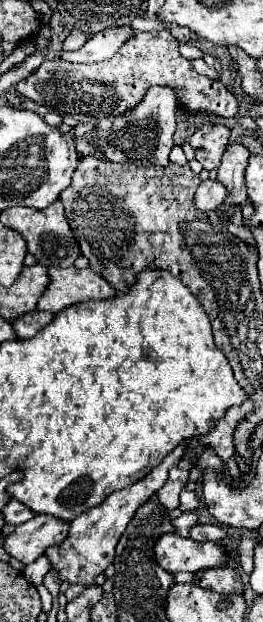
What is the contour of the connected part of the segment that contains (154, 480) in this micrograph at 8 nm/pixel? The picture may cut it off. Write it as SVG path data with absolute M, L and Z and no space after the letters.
M182 442L176 450L172 450L172 454L168 454L164 458L164 462L160 466L156 466L156 470L152 470L152 474L148 474L148 478L142 478L140 482L134 482L132 486L118 490L116 494L108 496L100 506L86 510L84 514L80 514L80 518L76 518L76 522L70 522L66 540L60 546L46 550L50 566L52 566L52 570L58 570L60 580L70 582L70 584L88 586L112 564L116 542L120 540L120 534L126 530L128 522L132 520L136 506L140 506L140 502L144 502L144 498L150 498L156 490L160 490L164 486L164 482L168 478L168 470L174 466L176 460L180 460L180 454L184 454L184 446L186 446L186 442Z

